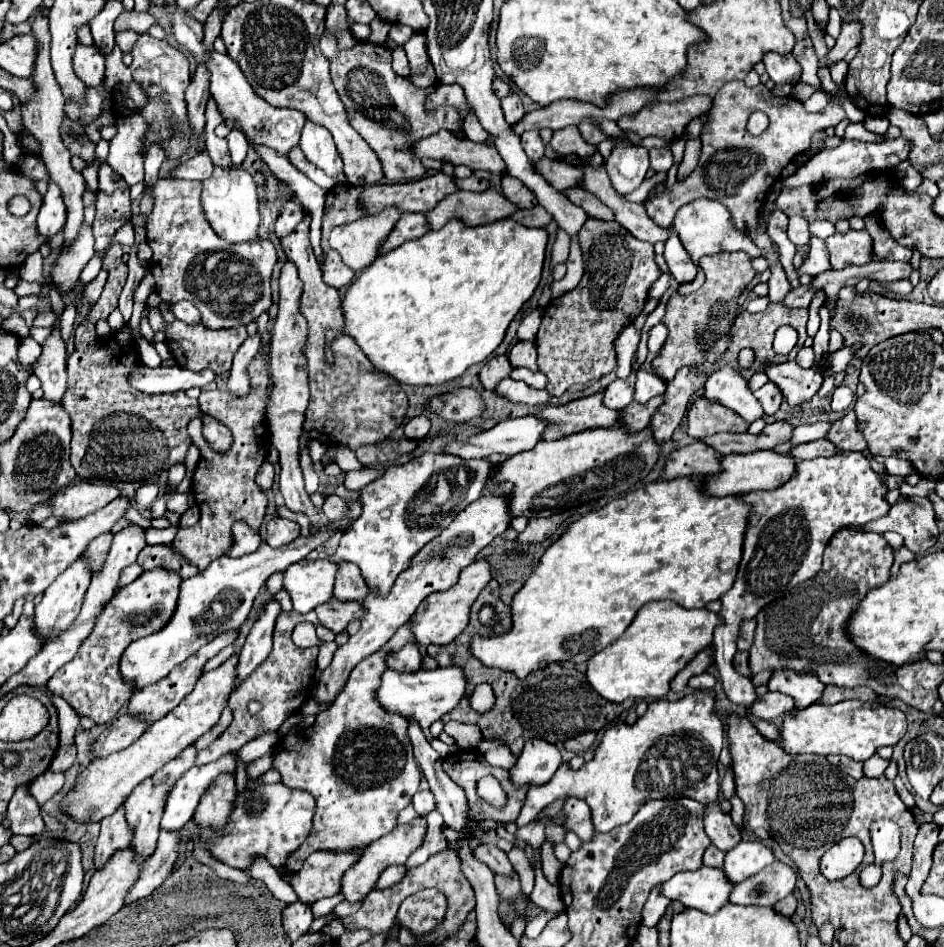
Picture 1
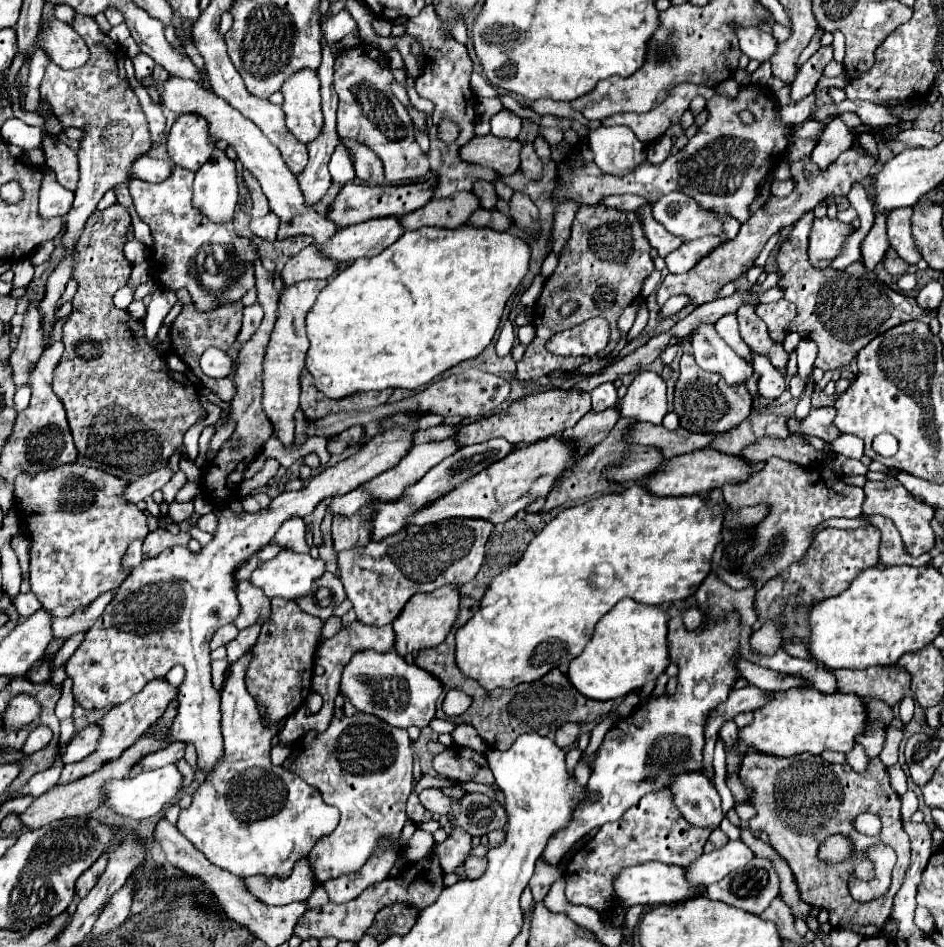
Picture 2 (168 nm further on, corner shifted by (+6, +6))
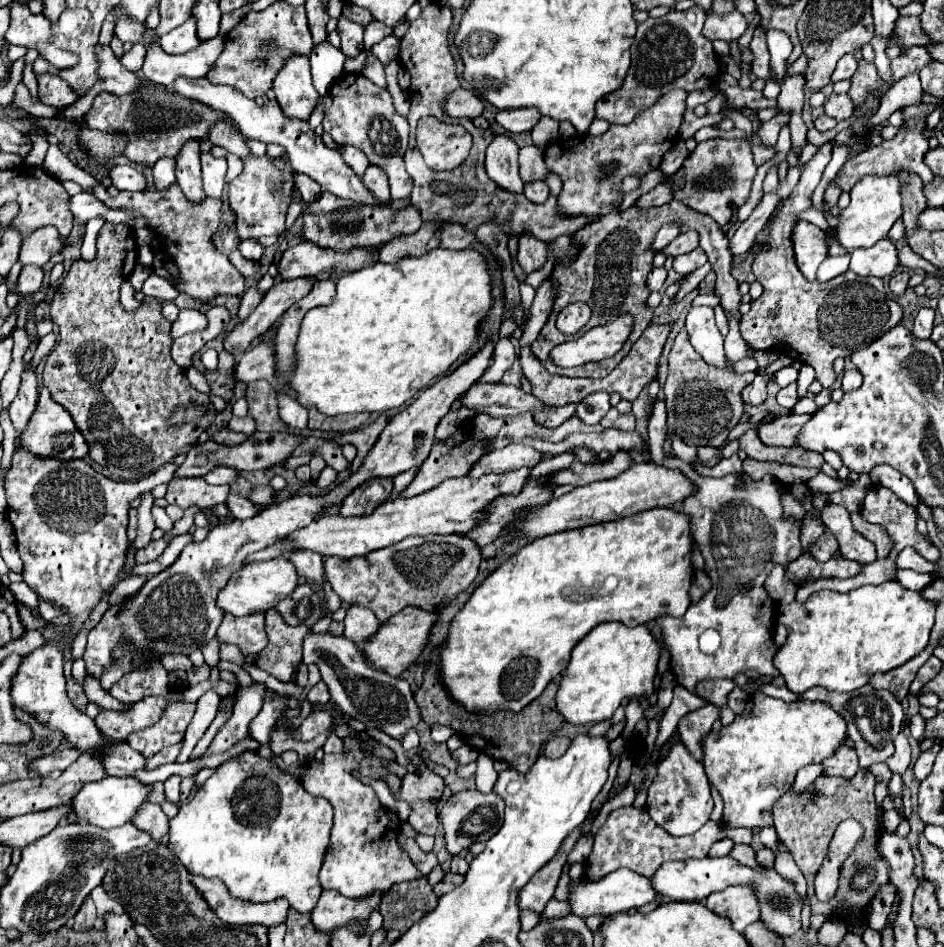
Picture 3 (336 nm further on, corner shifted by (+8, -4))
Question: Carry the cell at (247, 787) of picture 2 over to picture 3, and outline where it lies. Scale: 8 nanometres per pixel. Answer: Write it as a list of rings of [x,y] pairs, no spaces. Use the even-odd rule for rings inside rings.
[[[246,752],[242,754],[240,758],[236,760],[230,760],[226,764],[222,764],[218,768],[218,772],[214,776],[210,776],[202,788],[198,790],[198,794],[180,806],[178,814],[170,820],[170,842],[168,842],[168,848],[172,848],[172,852],[176,854],[176,858],[190,870],[190,872],[196,872],[196,874],[202,874],[202,876],[208,876],[208,878],[218,878],[226,884],[230,896],[234,900],[242,900],[242,902],[270,902],[270,900],[276,900],[276,898],[286,898],[290,902],[292,908],[296,908],[298,912],[310,912],[320,894],[322,894],[322,886],[318,882],[318,872],[322,868],[322,862],[324,862],[324,854],[328,850],[328,842],[330,842],[330,830],[332,830],[332,806],[328,800],[324,798],[316,798],[312,794],[308,794],[304,788],[302,788],[302,782],[298,778],[294,778],[292,774],[280,770],[274,762],[270,760],[264,760],[258,756],[258,752]]]

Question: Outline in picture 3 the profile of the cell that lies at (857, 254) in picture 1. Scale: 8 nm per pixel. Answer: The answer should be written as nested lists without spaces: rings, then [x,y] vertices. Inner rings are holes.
[[[796,222],[792,230],[792,246],[800,272],[806,280],[816,280],[820,262],[828,256],[828,244],[824,244],[824,232],[810,222]]]

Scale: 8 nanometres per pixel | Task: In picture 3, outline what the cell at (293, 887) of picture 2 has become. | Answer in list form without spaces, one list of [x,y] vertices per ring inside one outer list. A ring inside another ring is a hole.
[[[190,874],[190,882],[226,924],[276,926],[286,920],[286,912],[290,906],[286,900],[274,900],[268,904],[240,904],[232,900],[232,896],[228,896],[228,888],[224,888],[224,884],[220,884],[220,880],[216,878]]]

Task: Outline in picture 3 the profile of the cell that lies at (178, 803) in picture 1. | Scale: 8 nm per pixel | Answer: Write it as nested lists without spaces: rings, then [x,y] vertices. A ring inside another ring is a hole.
[[[104,776],[102,780],[94,780],[94,782],[84,784],[80,788],[80,792],[70,798],[68,804],[74,808],[78,818],[82,818],[94,826],[100,826],[100,828],[112,828],[112,826],[120,826],[124,822],[130,822],[132,816],[136,814],[136,808],[140,808],[140,804],[146,802],[148,792],[150,792],[150,786],[138,782],[136,778]]]

